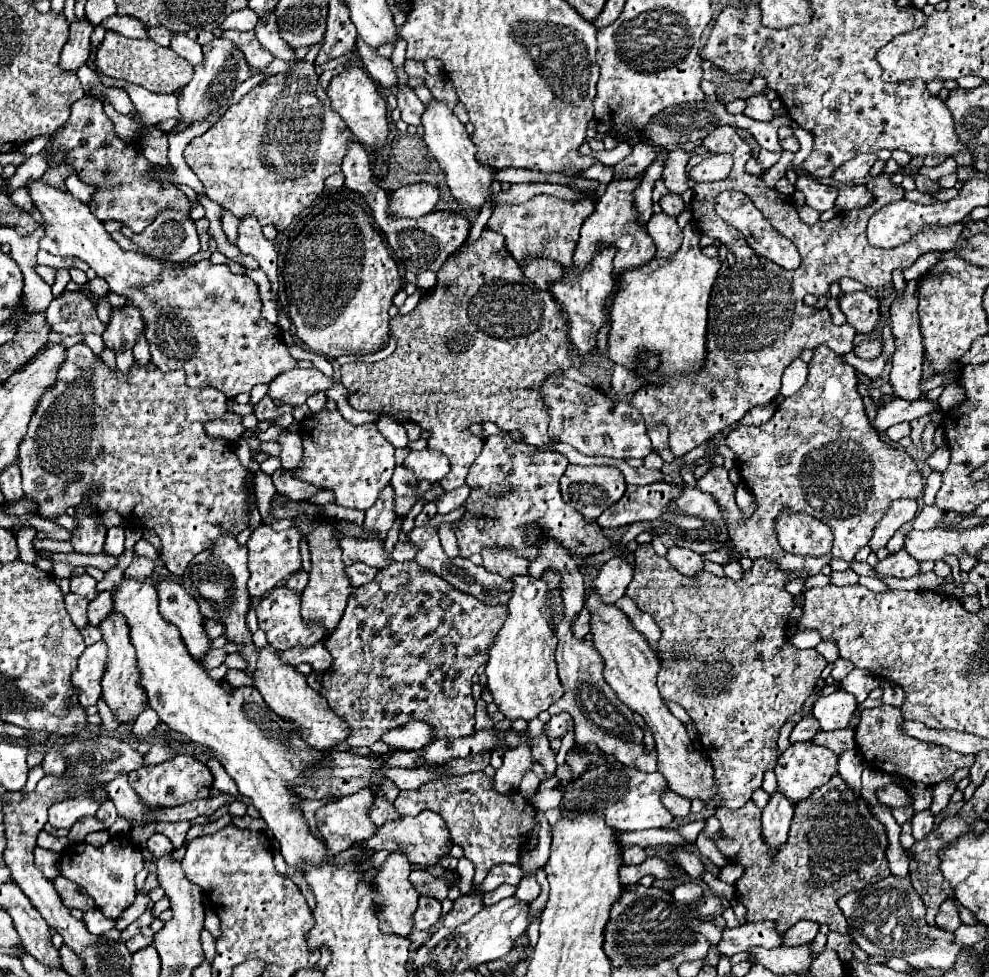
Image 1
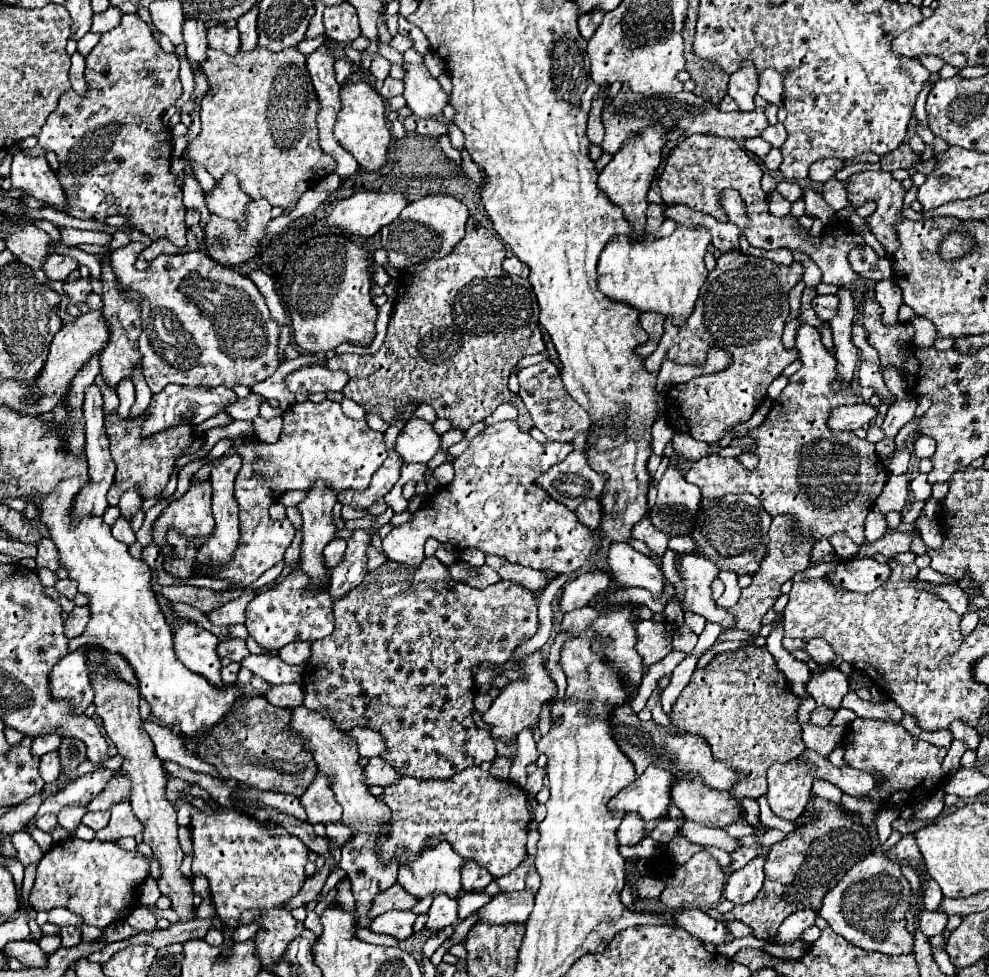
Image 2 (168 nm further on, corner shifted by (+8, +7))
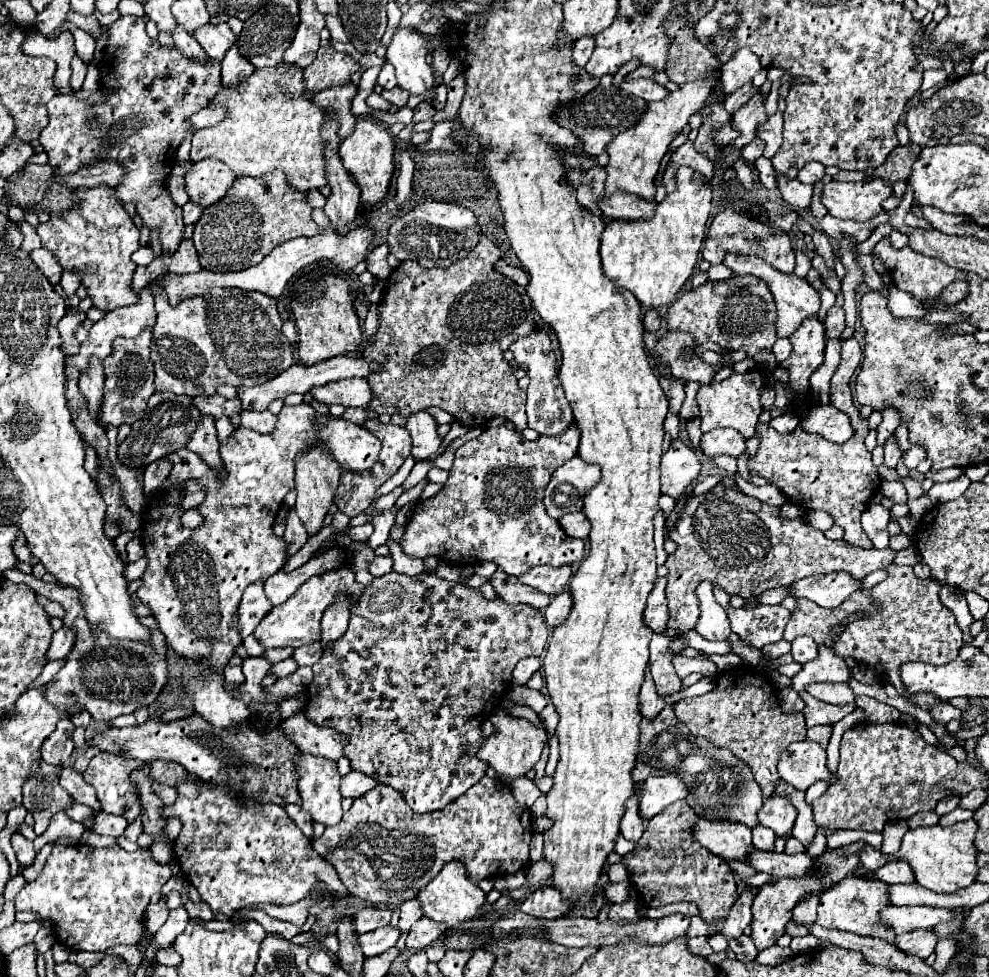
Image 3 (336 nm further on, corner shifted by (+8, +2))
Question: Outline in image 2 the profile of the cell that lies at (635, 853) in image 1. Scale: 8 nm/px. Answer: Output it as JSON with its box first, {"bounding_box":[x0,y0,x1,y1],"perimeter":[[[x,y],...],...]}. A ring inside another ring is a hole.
{"bounding_box":[617,813,645,847],"perimeter":[[[633,813],[625,815],[621,825],[619,825],[619,829],[617,829],[617,841],[619,841],[619,845],[629,845],[631,847],[631,845],[639,843],[643,837],[645,837],[645,825],[643,825],[643,821],[637,815],[633,815]]]}

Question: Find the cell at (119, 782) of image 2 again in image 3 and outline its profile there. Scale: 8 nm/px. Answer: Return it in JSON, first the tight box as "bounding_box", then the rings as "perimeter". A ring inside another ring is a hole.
{"bounding_box":[65,804,93,822],"perimeter":[[[71,804],[71,806],[65,810],[65,814],[67,814],[71,820],[77,820],[77,822],[81,822],[83,818],[91,816],[91,814],[93,814],[93,810],[87,810],[83,804]]]}

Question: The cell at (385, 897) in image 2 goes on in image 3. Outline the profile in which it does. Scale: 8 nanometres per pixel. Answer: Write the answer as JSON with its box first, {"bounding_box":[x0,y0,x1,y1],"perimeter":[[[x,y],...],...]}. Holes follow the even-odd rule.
{"bounding_box":[353,908,391,934],"perimeter":[[[377,908],[377,910],[361,910],[353,916],[353,926],[357,934],[365,934],[371,932],[375,928],[387,926],[391,920],[391,910],[389,908]]]}

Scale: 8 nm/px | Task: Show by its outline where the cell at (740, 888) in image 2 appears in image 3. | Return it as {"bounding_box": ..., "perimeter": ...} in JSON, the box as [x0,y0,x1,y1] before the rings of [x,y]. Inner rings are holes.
{"bounding_box":[721,890,753,942],"perimeter":[[[751,890],[741,892],[741,896],[733,904],[733,908],[721,928],[721,934],[727,938],[727,942],[733,938],[739,938],[743,934],[745,926],[751,924],[751,904],[753,904],[753,892]]]}

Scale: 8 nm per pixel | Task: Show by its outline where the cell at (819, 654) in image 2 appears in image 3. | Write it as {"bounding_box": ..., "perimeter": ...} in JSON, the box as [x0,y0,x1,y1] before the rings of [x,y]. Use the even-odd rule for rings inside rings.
{"bounding_box":[791,636,817,664],"perimeter":[[[797,636],[793,640],[793,648],[791,648],[793,660],[799,664],[805,664],[813,658],[817,658],[817,644],[811,636]]]}

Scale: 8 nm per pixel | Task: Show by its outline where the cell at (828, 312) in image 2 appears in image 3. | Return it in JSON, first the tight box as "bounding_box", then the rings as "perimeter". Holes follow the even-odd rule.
{"bounding_box":[725,254,819,338],"perimeter":[[[729,254],[725,256],[725,266],[729,266],[735,274],[753,274],[757,276],[759,280],[763,280],[769,290],[773,292],[773,300],[775,300],[775,306],[777,306],[777,320],[775,320],[775,328],[777,328],[777,338],[789,338],[797,328],[799,324],[817,314],[819,312],[819,296],[815,292],[815,288],[809,286],[809,282],[805,278],[797,278],[795,274],[783,274],[783,272],[777,272],[775,268],[771,268],[769,264],[765,264],[761,258],[757,256],[739,256],[739,254]]]}

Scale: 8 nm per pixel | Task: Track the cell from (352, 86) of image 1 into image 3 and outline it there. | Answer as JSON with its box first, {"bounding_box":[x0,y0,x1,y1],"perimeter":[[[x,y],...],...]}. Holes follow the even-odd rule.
{"bounding_box":[339,118,395,206],"perimeter":[[[357,118],[355,132],[347,140],[341,142],[339,156],[341,156],[341,162],[345,164],[347,172],[353,176],[353,180],[357,182],[357,186],[361,190],[361,206],[373,206],[387,196],[393,172],[395,172],[393,152],[395,152],[393,136],[385,128],[373,124],[371,120]]]}

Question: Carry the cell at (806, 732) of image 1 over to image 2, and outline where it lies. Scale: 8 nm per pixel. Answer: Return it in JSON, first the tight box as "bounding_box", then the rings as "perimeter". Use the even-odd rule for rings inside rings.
{"bounding_box":[809,707,835,725],"perimeter":[[[817,707],[811,717],[809,717],[809,723],[811,725],[829,725],[829,721],[833,719],[835,711],[833,709],[827,709],[827,707]]]}

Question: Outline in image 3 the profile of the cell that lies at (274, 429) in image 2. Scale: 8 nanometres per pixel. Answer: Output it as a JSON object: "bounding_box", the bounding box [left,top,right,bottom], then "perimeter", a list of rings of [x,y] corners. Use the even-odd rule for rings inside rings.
{"bounding_box":[241,410,277,434],"perimeter":[[[249,410],[241,412],[241,426],[247,426],[247,428],[257,430],[261,434],[273,432],[275,420],[277,420],[277,416],[273,416],[269,410],[265,410],[265,412],[249,412]]]}

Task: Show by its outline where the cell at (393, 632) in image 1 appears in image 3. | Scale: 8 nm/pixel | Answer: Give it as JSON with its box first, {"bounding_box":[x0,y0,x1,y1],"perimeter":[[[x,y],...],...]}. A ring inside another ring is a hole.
{"bounding_box":[305,572,549,814],"perimeter":[[[389,572],[381,578],[375,578],[373,586],[365,588],[363,596],[351,610],[351,620],[349,620],[349,628],[347,628],[345,636],[341,640],[337,640],[333,644],[333,648],[323,652],[321,660],[313,666],[315,678],[313,678],[311,686],[307,688],[309,700],[305,706],[305,716],[317,726],[333,728],[347,736],[345,758],[349,758],[353,770],[365,772],[367,776],[373,776],[373,780],[387,784],[387,786],[395,788],[397,792],[401,792],[401,796],[405,796],[405,802],[409,804],[409,808],[413,812],[419,812],[419,814],[435,812],[435,810],[445,808],[451,800],[455,800],[457,796],[467,792],[473,784],[477,784],[485,776],[487,764],[477,760],[475,754],[481,748],[481,744],[485,742],[485,738],[481,736],[481,724],[489,718],[489,716],[483,716],[483,714],[487,714],[487,704],[495,704],[497,700],[499,700],[499,704],[503,702],[505,694],[511,688],[511,672],[513,672],[515,664],[527,656],[541,656],[547,636],[549,636],[549,630],[547,630],[547,624],[545,624],[541,612],[535,608],[529,608],[527,604],[507,604],[501,598],[487,600],[481,596],[479,590],[465,588],[457,582],[447,582],[439,576],[435,576],[433,572],[431,574],[423,572],[419,576],[405,576],[405,574]]]}

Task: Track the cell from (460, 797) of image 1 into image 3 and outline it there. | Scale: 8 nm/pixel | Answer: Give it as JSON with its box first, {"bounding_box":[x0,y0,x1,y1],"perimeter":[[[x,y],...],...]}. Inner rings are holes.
{"bounding_box":[311,776,531,906],"perimeter":[[[483,776],[443,810],[427,814],[411,812],[397,790],[381,786],[355,798],[337,826],[327,826],[321,838],[311,840],[313,850],[337,870],[351,896],[395,906],[417,898],[417,892],[451,860],[465,864],[473,884],[499,874],[515,874],[529,862],[531,810],[519,806],[511,788],[501,780]]]}

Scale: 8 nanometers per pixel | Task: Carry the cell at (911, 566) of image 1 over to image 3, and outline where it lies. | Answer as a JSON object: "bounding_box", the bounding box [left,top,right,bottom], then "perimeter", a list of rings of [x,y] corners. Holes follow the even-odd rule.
{"bounding_box":[789,572,859,608],"perimeter":[[[831,572],[793,582],[789,588],[789,596],[807,598],[821,608],[837,608],[855,590],[859,590],[859,580],[851,578],[847,572]]]}

